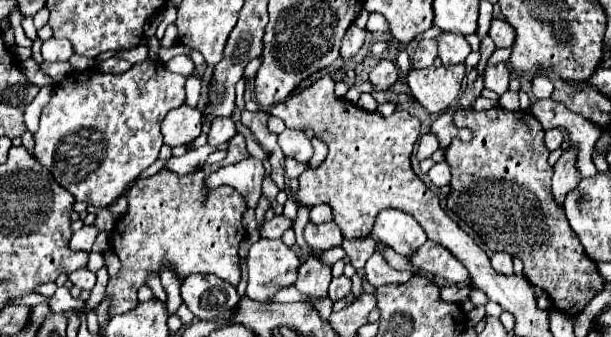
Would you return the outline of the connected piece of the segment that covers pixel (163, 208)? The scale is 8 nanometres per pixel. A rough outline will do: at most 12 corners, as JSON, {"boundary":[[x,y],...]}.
{"boundary":[[248,159],[160,169],[128,191],[112,229],[122,261],[110,313],[138,305],[150,271],[214,273],[238,285],[244,197],[206,189]]}

